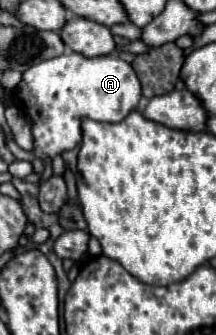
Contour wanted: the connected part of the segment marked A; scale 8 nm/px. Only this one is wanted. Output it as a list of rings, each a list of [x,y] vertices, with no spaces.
[[[66,52],[28,68],[16,86],[16,94],[32,122],[32,156],[38,160],[52,160],[54,156],[72,150],[82,140],[80,120],[84,116],[102,122],[120,122],[142,98],[140,82],[128,62],[114,54],[86,58],[76,52]]]

